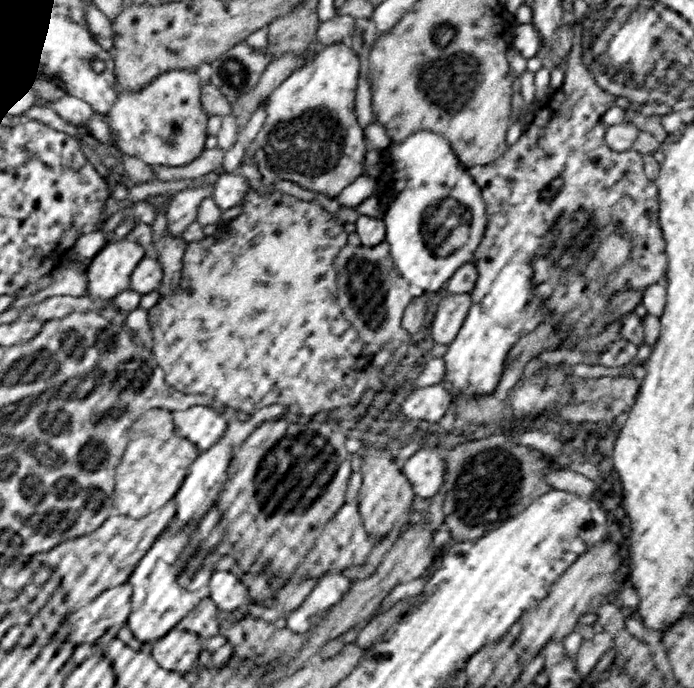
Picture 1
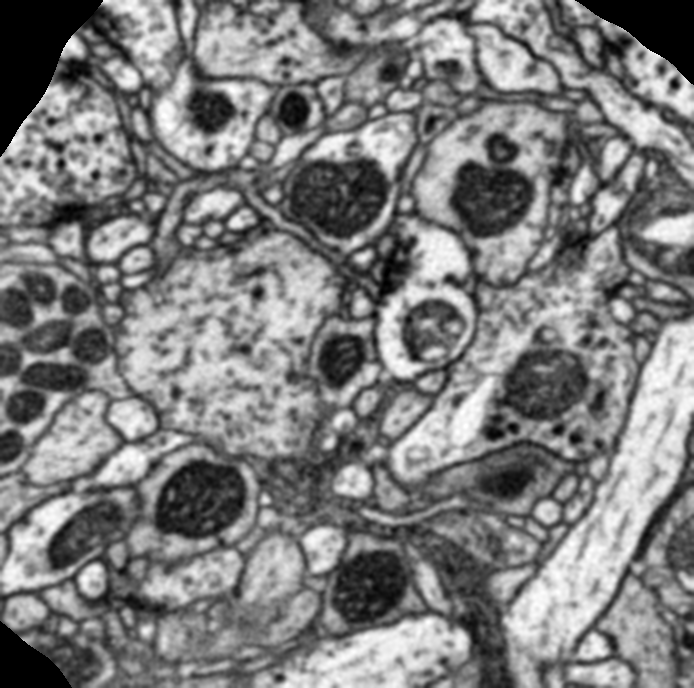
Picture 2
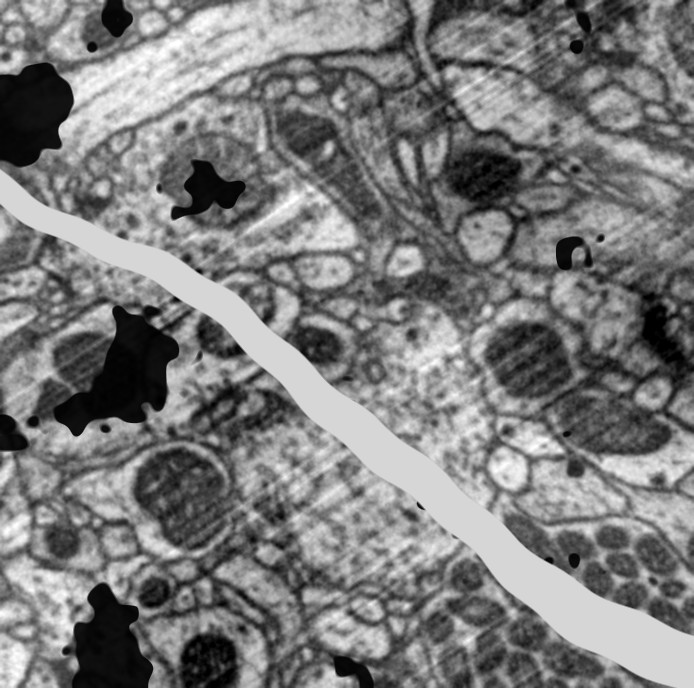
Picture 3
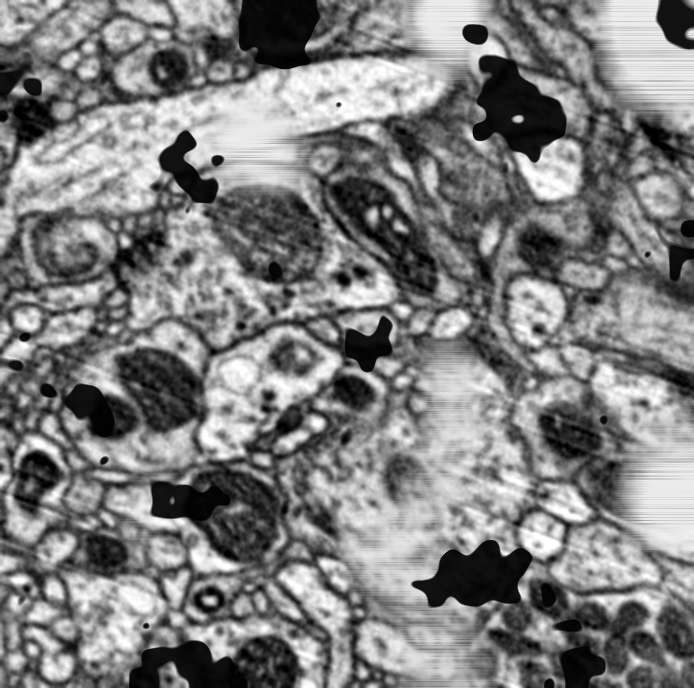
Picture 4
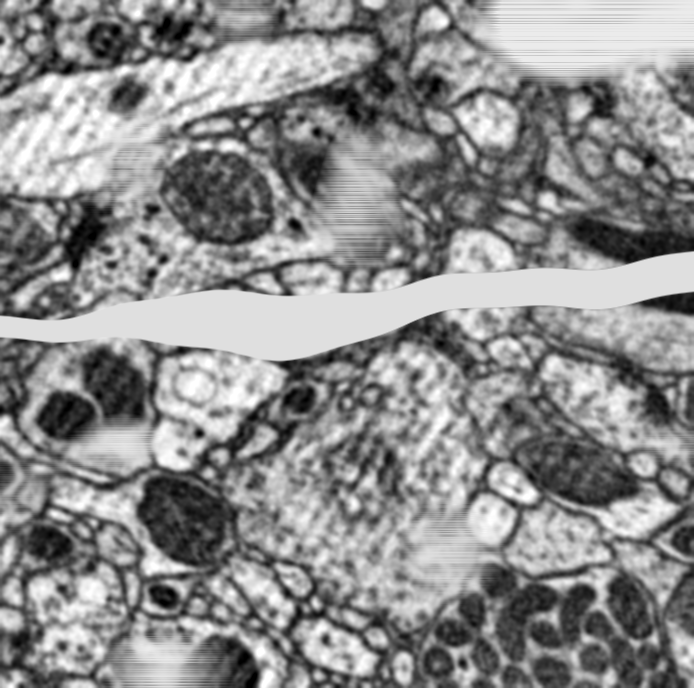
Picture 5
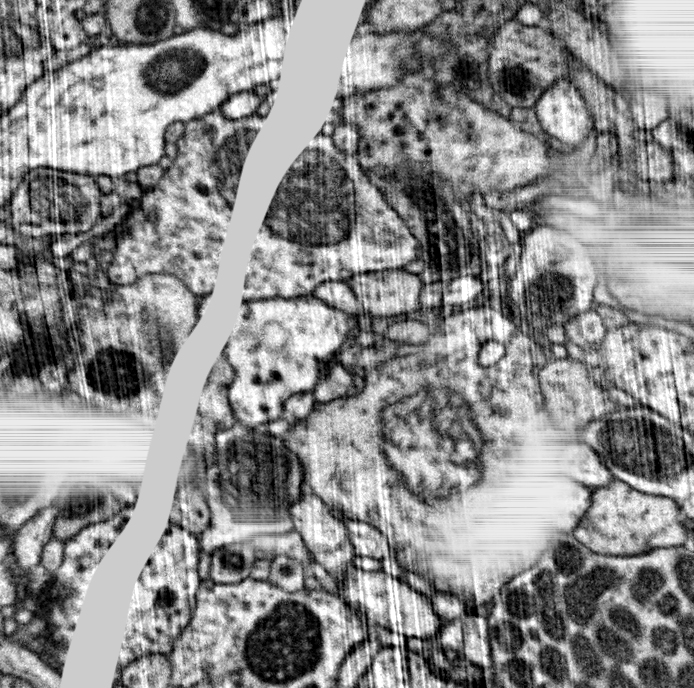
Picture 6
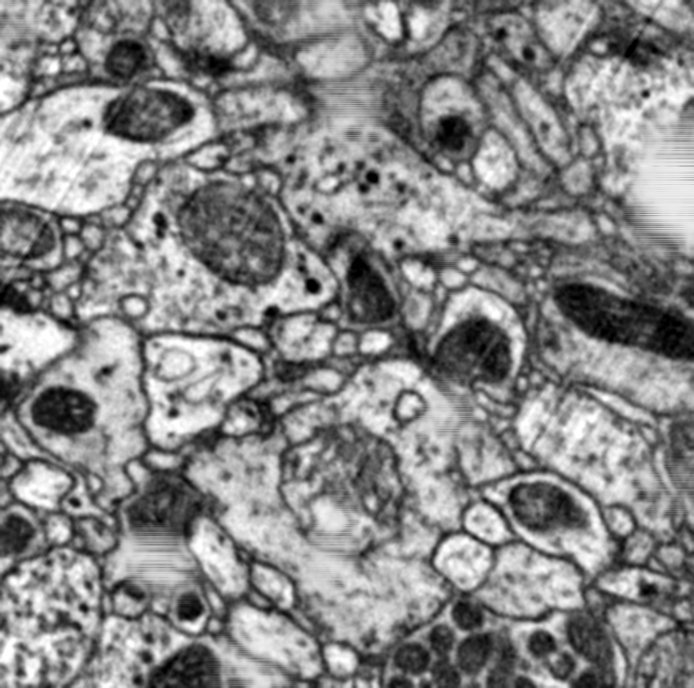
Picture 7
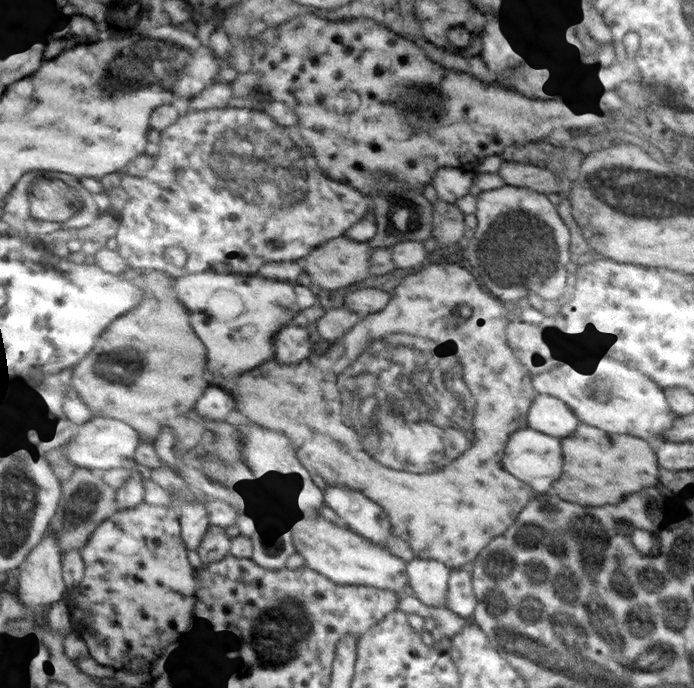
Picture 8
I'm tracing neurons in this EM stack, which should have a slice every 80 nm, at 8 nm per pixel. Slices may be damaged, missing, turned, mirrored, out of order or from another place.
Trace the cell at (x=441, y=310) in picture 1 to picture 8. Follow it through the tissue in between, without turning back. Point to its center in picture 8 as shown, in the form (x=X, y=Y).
(x=332, y=266)

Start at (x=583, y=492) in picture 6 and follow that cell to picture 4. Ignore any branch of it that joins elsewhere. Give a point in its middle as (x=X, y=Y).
(x=542, y=536)

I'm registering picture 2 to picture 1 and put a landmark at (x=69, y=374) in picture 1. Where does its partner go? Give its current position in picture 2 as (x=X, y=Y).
(x=28, y=324)

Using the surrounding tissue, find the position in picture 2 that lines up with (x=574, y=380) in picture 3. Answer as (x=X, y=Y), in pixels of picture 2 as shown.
(x=156, y=523)

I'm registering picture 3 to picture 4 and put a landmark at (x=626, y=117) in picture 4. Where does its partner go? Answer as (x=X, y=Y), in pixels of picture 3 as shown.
(x=557, y=42)

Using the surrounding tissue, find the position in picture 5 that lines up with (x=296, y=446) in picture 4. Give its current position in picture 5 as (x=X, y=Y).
(x=250, y=461)

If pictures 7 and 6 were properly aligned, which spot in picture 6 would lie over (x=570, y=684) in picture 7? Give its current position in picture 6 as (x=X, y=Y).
(x=675, y=617)

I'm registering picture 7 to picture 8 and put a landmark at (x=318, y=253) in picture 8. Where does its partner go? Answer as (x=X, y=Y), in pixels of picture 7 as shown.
(x=276, y=327)

